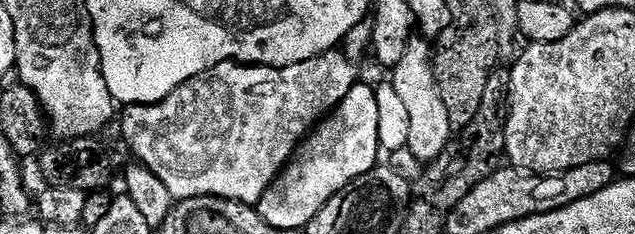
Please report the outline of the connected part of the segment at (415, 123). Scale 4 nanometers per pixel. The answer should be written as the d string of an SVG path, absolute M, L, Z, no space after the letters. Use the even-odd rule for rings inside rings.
M419 35L412 36L409 47L405 49L404 58L395 65L389 81L394 85L401 104L409 114L409 139L406 149L422 163L437 161L451 144L453 130L449 123L449 114L445 112L445 102L441 100L439 79L435 77L432 42Z

